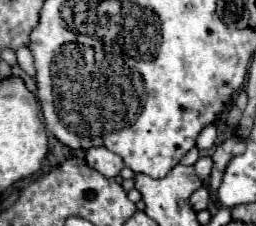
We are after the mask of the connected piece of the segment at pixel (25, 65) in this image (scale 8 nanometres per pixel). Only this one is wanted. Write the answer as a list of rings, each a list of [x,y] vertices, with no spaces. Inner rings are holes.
[[[20,47],[20,49],[16,51],[16,59],[18,59],[18,65],[20,65],[30,77],[34,77],[34,61],[32,61],[30,49],[28,49],[28,47]]]

